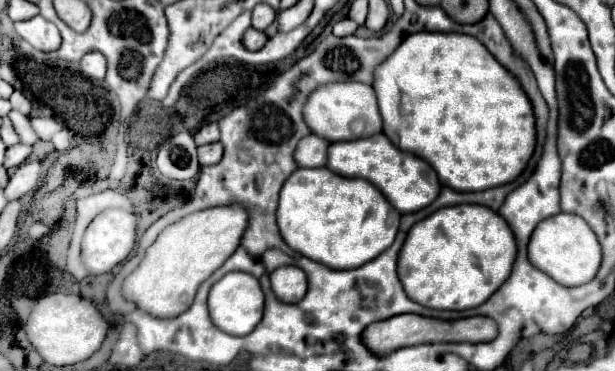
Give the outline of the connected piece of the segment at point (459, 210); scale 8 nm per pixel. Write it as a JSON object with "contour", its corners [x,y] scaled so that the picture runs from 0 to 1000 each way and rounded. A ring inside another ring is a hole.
{"contour":[[[745,550],[715,561],[667,615],[647,685],[647,749],[663,803],[693,830],[761,836],[790,814],[807,787],[807,776],[813,776],[813,765],[829,744],[836,690],[836,636],[810,571],[777,550]]]}

